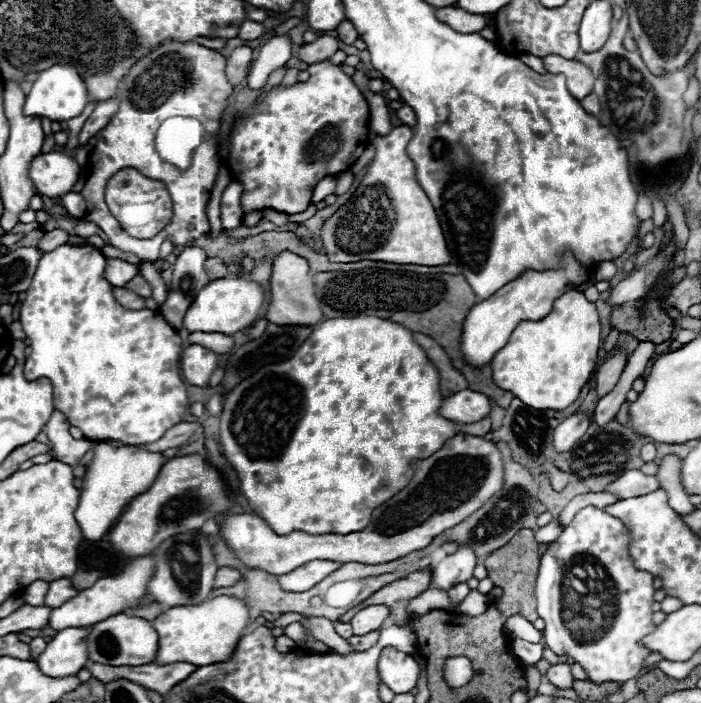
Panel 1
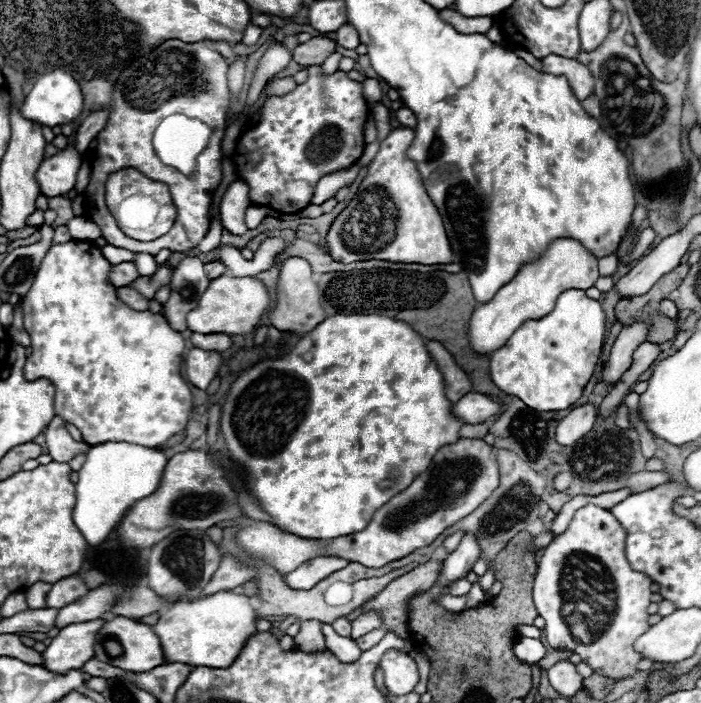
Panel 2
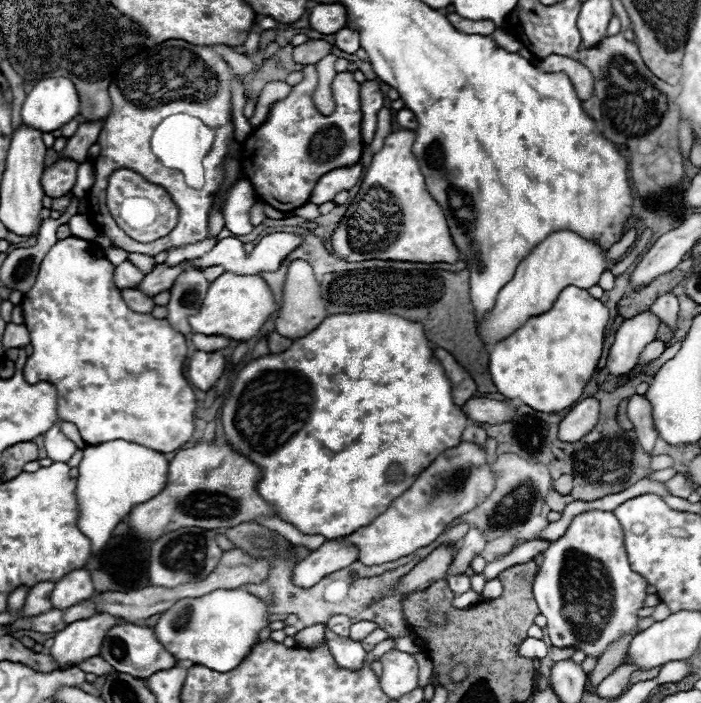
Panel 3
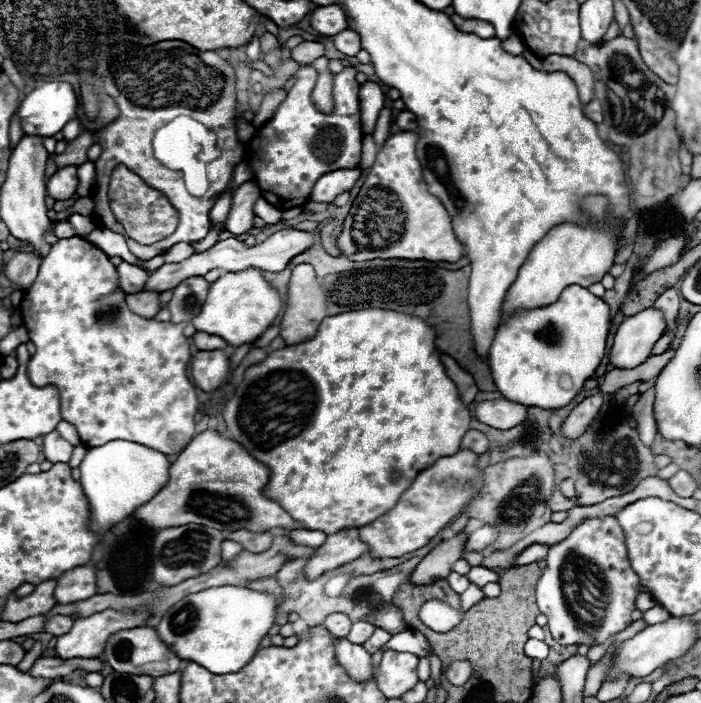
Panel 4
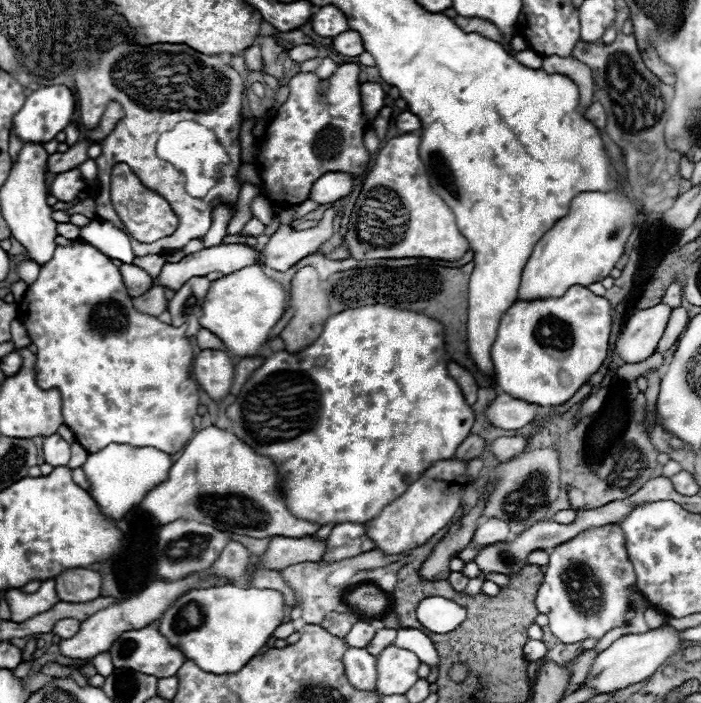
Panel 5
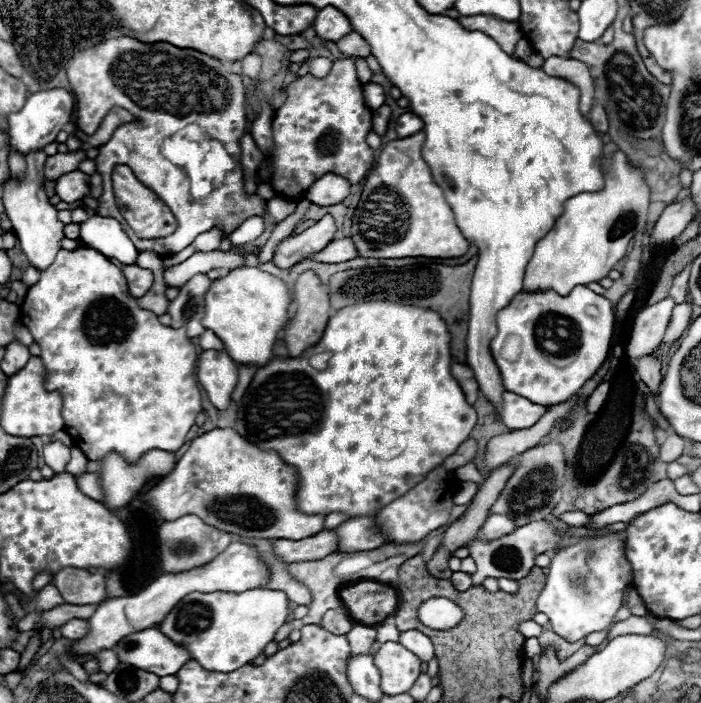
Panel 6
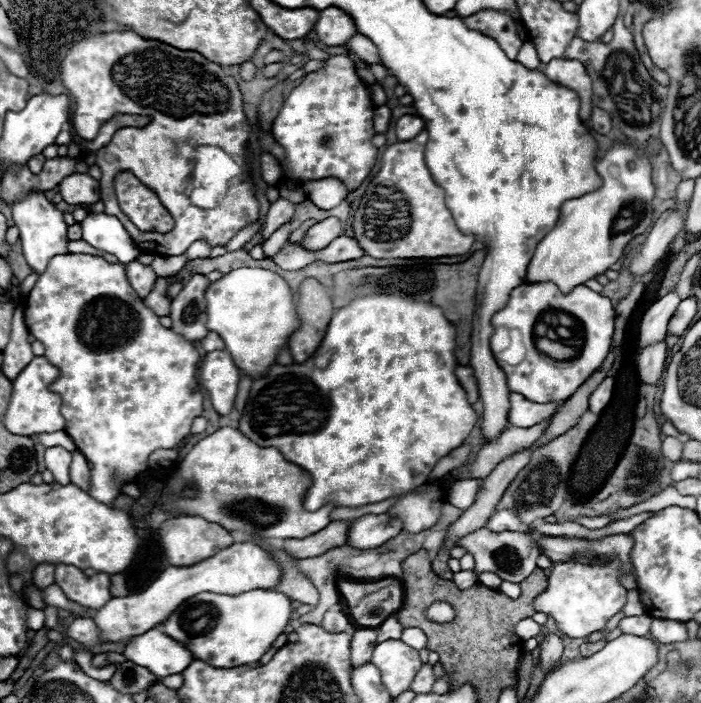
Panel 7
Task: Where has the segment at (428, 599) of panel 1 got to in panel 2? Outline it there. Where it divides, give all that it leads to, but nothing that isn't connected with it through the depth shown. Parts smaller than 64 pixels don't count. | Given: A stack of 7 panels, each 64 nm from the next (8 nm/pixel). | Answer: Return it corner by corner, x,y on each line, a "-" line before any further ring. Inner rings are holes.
468,594
466,596
444,596
442,600
442,606
452,610
452,612
462,612
466,608
466,602
468,602

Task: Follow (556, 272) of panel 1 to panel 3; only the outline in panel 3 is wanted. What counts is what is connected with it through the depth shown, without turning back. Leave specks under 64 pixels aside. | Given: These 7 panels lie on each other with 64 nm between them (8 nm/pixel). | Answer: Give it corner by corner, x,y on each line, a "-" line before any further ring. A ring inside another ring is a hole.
558,230
550,234
520,262
514,278
502,288
494,310
488,314
486,322
478,326
480,338
486,344
496,344
512,334
512,330
522,326
530,316
550,310
566,286
588,290
590,286
598,284
602,272
606,270
606,256
608,252
604,252
596,242
590,242
572,230

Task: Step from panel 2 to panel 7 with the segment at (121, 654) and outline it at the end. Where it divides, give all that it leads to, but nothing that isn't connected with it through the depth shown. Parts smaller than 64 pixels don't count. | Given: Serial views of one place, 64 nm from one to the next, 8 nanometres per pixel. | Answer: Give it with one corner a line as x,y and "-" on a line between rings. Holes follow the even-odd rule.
156,628
130,640
132,642
128,642
122,654
134,664
148,668
158,678
180,674
186,670
186,666
190,666
190,662
196,660
194,654
186,650
186,646
174,642
172,638
166,638
166,634

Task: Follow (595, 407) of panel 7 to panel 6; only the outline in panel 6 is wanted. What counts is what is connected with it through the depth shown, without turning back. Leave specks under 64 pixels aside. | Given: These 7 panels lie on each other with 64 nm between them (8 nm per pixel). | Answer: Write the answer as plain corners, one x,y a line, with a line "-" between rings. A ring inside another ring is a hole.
604,380
604,382
588,396
588,400
586,400
586,410
596,414
596,412
604,406
604,402
608,400
608,394
610,394
610,382

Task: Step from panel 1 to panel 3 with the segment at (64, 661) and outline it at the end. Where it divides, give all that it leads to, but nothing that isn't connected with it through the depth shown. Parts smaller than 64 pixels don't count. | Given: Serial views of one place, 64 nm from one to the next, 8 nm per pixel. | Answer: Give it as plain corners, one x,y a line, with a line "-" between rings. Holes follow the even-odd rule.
108,612
94,614
86,620
72,622
66,630
62,630
54,636
50,656
60,666
76,664
86,658
98,656
100,646
106,638
106,630
110,630
122,622
126,622
126,620
120,620

